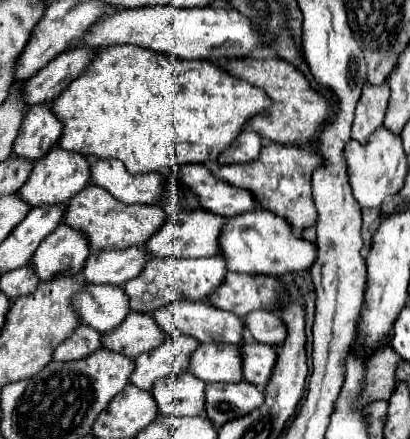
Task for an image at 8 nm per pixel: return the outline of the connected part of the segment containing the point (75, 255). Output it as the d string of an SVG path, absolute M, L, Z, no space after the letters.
M64 222L44 238L32 258L32 266L40 280L50 280L58 274L80 274L90 256L90 242L82 230L74 230Z

